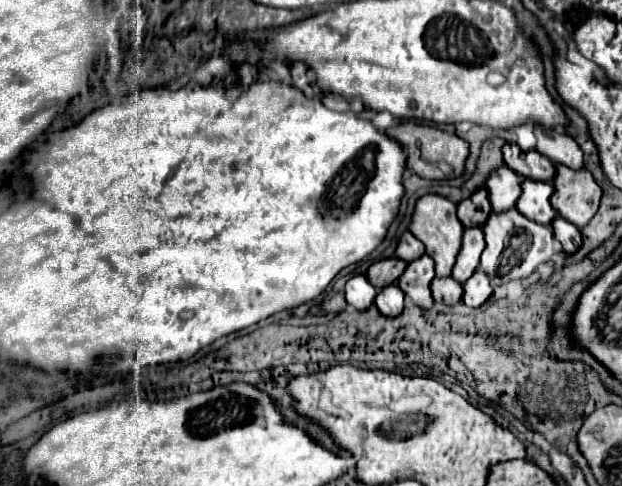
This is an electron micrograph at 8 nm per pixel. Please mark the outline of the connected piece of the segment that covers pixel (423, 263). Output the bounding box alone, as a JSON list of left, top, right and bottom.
[397,254,435,310]

